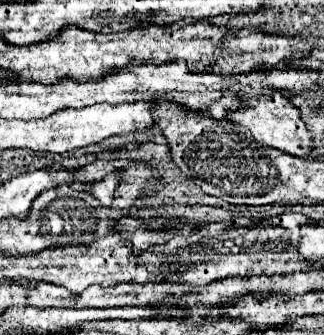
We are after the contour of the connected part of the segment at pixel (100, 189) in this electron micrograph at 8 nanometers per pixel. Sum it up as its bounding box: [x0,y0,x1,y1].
[73,172,119,206]

